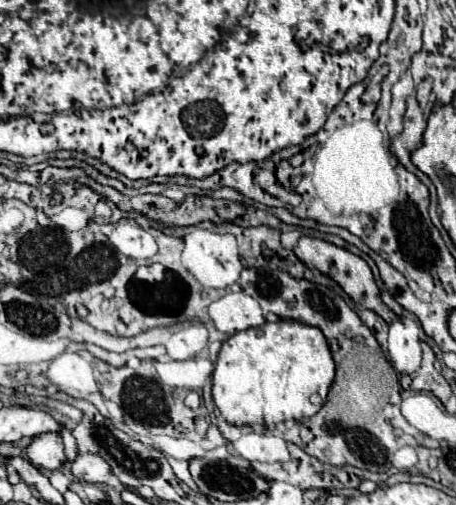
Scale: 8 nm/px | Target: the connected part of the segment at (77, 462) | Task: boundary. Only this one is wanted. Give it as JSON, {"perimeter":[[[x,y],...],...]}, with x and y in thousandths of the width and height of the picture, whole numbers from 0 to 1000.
{"perimeter":[[[184,897],[171,901],[158,917],[149,917],[158,941],[175,952],[193,952],[193,956],[232,956],[241,949],[241,925],[228,909],[219,909],[219,901],[206,897]]]}

